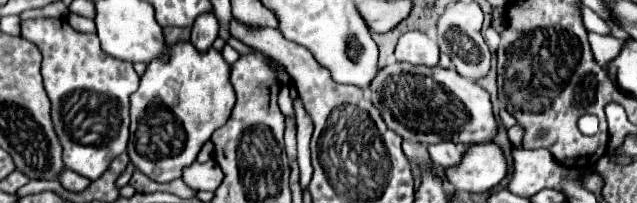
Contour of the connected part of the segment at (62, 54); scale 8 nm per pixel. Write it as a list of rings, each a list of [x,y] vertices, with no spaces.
[[[28,19],[22,21],[22,37],[36,43],[42,51],[42,77],[44,77],[44,89],[50,99],[50,117],[54,123],[54,131],[60,139],[60,145],[64,149],[64,165],[72,171],[76,171],[82,177],[98,179],[110,165],[114,157],[126,151],[128,145],[128,97],[138,89],[140,77],[136,75],[130,61],[116,59],[112,55],[106,55],[100,49],[100,41],[96,35],[86,35],[74,31],[64,19]]]

